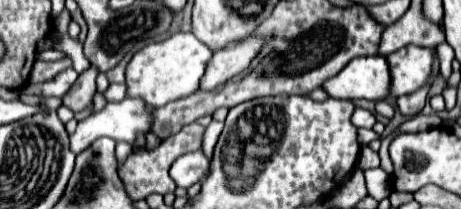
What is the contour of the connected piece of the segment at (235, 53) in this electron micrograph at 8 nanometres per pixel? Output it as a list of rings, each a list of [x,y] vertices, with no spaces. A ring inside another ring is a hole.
[[[248,39],[242,45],[214,51],[212,59],[208,61],[206,75],[200,81],[200,91],[212,91],[244,71],[250,65],[252,57],[262,49],[262,45],[262,39]]]

